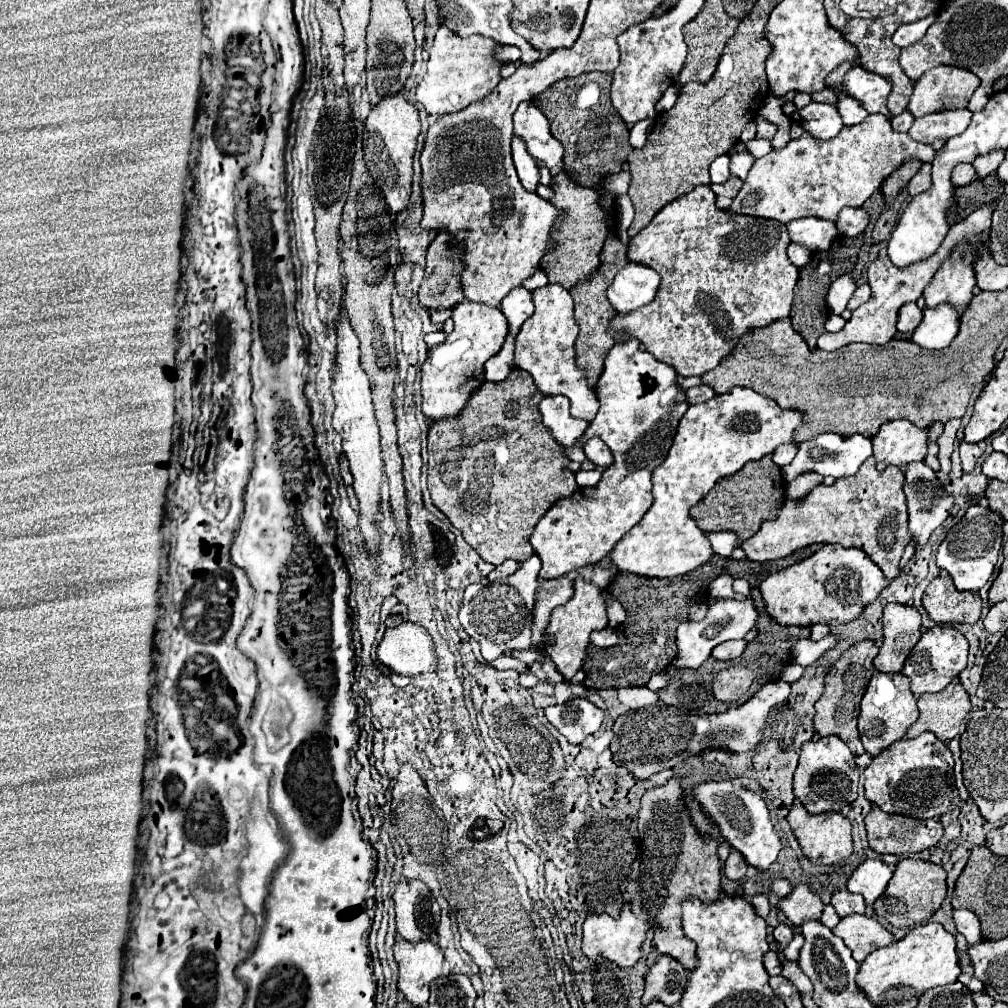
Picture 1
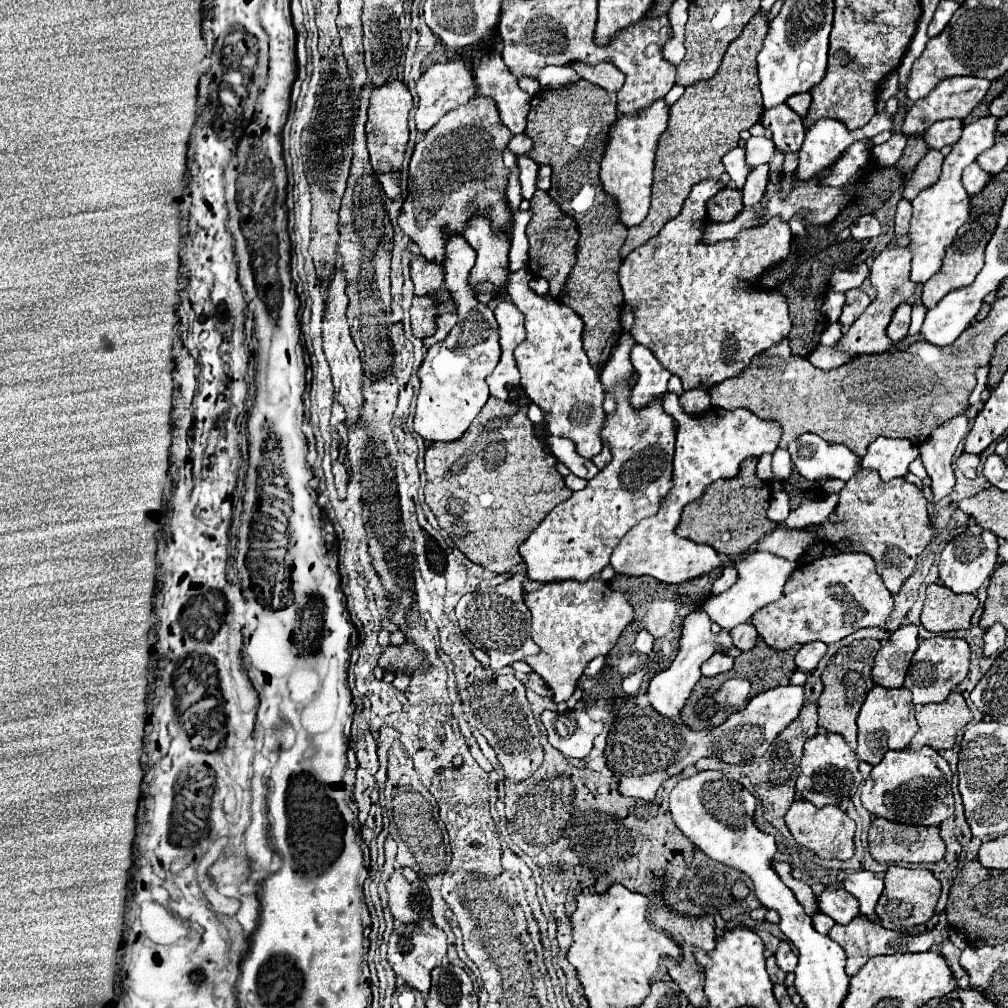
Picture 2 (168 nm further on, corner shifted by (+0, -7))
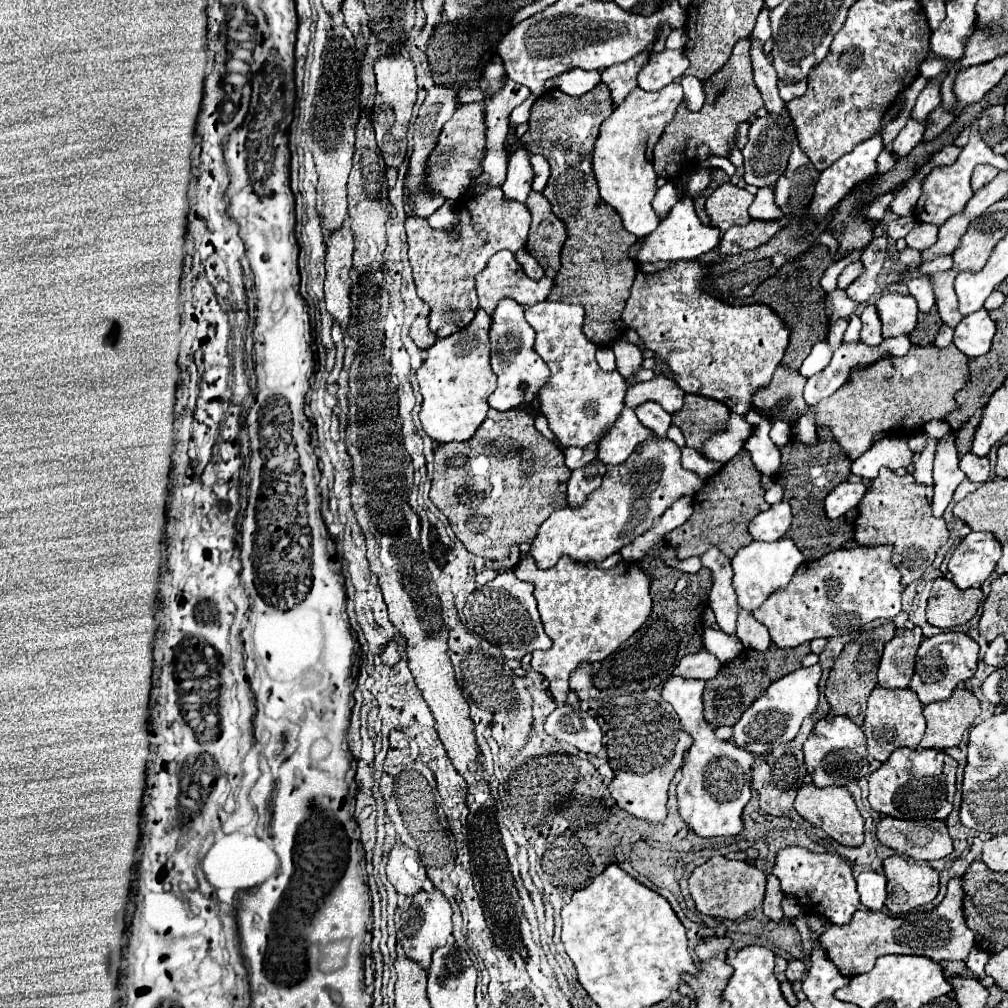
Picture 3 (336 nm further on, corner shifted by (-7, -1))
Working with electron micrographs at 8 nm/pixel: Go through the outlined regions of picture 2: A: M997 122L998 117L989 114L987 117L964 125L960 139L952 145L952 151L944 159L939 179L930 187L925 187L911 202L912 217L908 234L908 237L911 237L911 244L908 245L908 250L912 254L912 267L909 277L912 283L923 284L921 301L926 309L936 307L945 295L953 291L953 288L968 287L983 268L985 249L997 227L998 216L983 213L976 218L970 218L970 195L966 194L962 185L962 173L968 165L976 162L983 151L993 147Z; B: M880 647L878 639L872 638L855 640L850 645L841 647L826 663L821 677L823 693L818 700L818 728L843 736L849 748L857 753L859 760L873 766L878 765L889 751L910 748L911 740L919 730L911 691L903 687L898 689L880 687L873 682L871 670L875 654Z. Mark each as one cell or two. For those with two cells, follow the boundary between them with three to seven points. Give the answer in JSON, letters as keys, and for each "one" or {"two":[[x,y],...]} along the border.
{"A":{"two":[[970,218],[957,230],[955,236],[946,247],[939,270],[924,284]]},"B":{"two":[[875,683],[866,693],[855,721],[857,726],[855,751]]}}

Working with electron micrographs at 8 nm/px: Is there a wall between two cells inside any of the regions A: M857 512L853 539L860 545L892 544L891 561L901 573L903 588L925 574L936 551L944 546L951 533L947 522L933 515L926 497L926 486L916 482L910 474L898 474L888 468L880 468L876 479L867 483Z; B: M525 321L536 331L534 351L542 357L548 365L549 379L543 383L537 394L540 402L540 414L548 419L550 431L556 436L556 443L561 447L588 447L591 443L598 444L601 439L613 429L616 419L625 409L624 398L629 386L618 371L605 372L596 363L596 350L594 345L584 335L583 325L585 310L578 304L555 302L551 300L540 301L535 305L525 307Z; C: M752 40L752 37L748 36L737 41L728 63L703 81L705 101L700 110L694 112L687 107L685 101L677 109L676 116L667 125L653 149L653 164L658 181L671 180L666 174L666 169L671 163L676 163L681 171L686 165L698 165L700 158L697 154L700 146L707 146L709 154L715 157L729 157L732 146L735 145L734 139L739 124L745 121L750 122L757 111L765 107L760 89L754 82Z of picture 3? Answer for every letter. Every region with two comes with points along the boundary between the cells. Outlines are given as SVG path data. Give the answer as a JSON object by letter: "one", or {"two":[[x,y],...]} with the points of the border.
{"A":"one","B":"one","C":"one"}

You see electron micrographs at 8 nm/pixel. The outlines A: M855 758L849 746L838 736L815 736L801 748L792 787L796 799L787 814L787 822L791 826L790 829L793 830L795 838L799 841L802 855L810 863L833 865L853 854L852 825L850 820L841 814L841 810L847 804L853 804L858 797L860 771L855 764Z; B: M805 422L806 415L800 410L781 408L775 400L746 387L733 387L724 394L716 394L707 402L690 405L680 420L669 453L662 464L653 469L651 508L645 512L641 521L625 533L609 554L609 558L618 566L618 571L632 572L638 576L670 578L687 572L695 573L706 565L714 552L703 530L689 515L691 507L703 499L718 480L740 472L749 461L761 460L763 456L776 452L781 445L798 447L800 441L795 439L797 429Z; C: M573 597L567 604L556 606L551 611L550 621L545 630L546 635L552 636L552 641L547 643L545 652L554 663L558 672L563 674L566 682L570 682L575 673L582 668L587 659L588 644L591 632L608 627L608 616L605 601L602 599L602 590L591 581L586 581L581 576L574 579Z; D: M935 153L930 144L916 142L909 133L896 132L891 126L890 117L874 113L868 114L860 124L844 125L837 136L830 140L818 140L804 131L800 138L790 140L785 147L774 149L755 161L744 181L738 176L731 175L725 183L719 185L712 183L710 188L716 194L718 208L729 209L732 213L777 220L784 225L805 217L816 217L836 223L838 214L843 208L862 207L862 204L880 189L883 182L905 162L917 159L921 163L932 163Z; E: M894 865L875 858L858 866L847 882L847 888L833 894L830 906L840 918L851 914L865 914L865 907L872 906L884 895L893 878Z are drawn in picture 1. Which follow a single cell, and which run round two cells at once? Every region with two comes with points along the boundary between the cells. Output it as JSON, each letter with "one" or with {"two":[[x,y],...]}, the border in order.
{"A":{"two":[[796,799],[810,814],[820,814],[829,811],[840,813]]},"B":"one","C":"one","D":{"two":[[743,181],[736,195],[728,208]]},"E":{"two":[[846,890],[857,893],[866,905]]}}

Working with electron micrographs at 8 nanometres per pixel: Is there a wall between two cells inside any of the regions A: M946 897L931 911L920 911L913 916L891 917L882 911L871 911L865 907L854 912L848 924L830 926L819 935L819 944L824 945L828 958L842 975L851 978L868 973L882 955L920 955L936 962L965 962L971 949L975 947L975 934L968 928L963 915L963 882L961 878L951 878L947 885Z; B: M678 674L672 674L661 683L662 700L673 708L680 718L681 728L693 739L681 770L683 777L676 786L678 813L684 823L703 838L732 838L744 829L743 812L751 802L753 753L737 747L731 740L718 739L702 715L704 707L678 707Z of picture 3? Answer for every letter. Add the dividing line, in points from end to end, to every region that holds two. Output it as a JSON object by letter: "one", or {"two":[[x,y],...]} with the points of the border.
{"A":"one","B":"one"}

